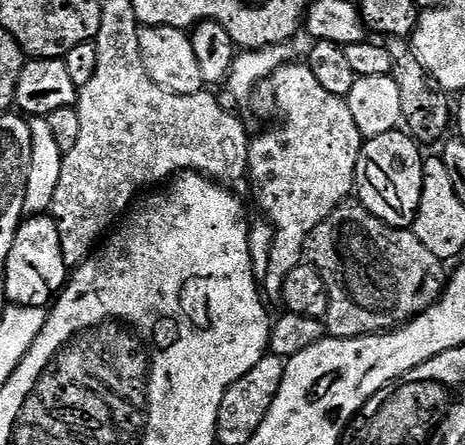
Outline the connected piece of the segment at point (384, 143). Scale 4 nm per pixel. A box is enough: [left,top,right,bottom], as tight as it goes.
[359,129,425,228]

